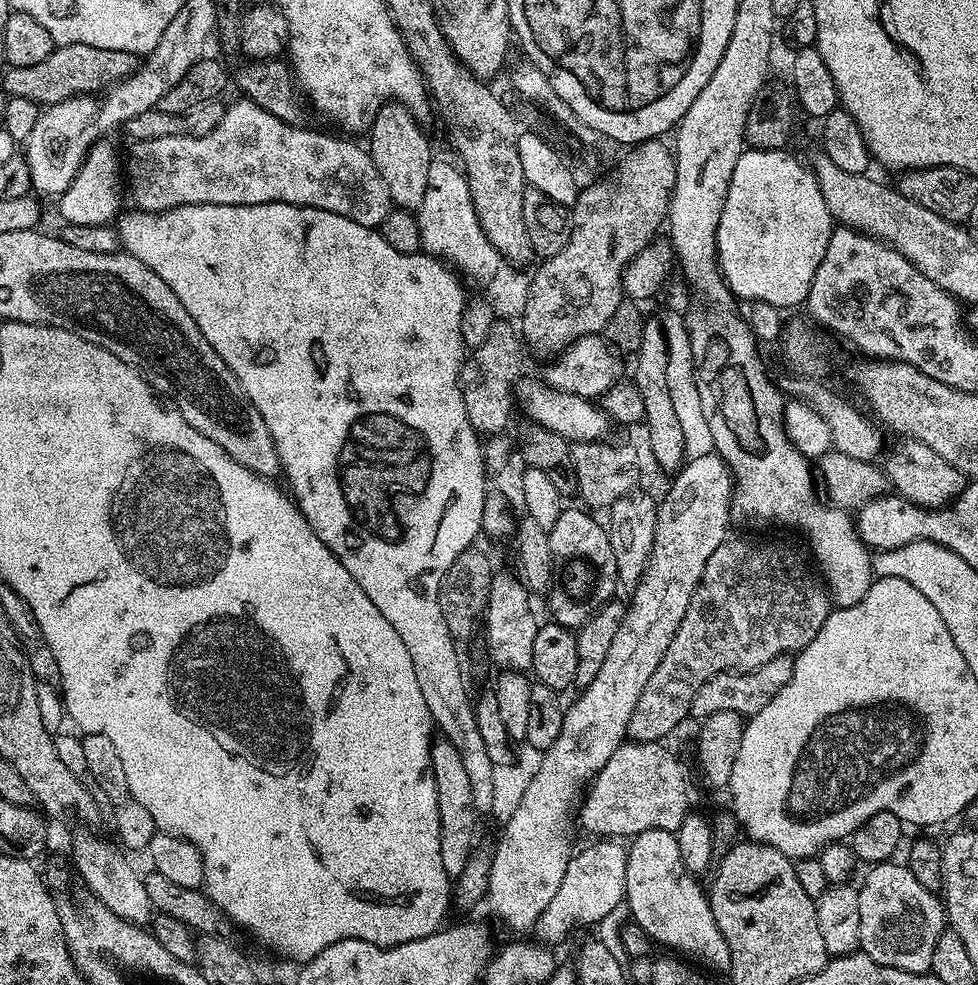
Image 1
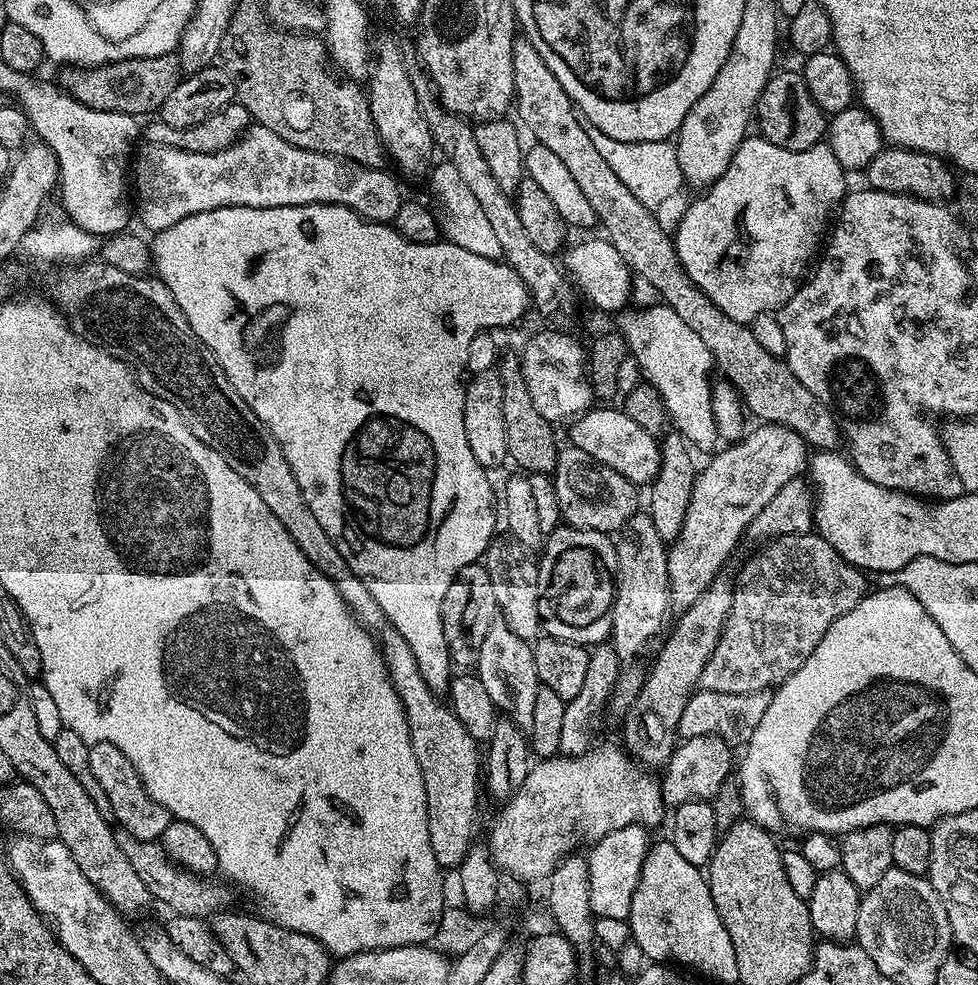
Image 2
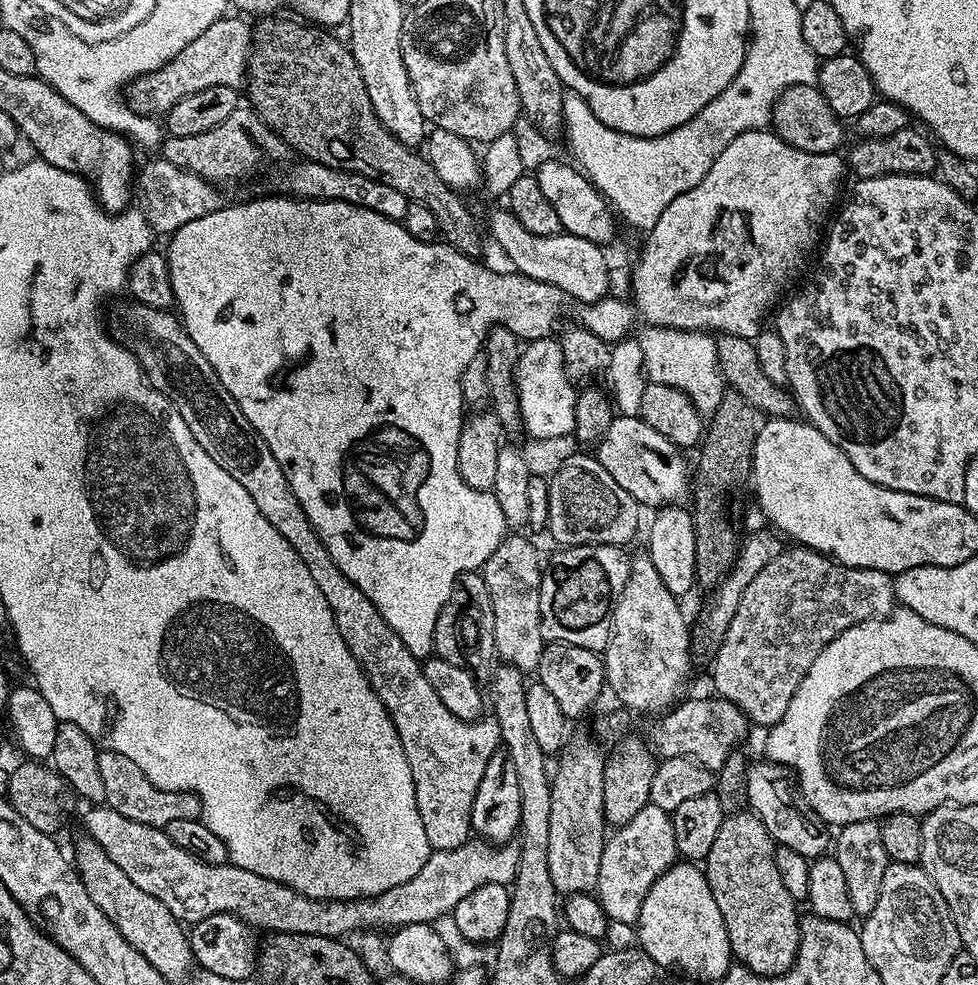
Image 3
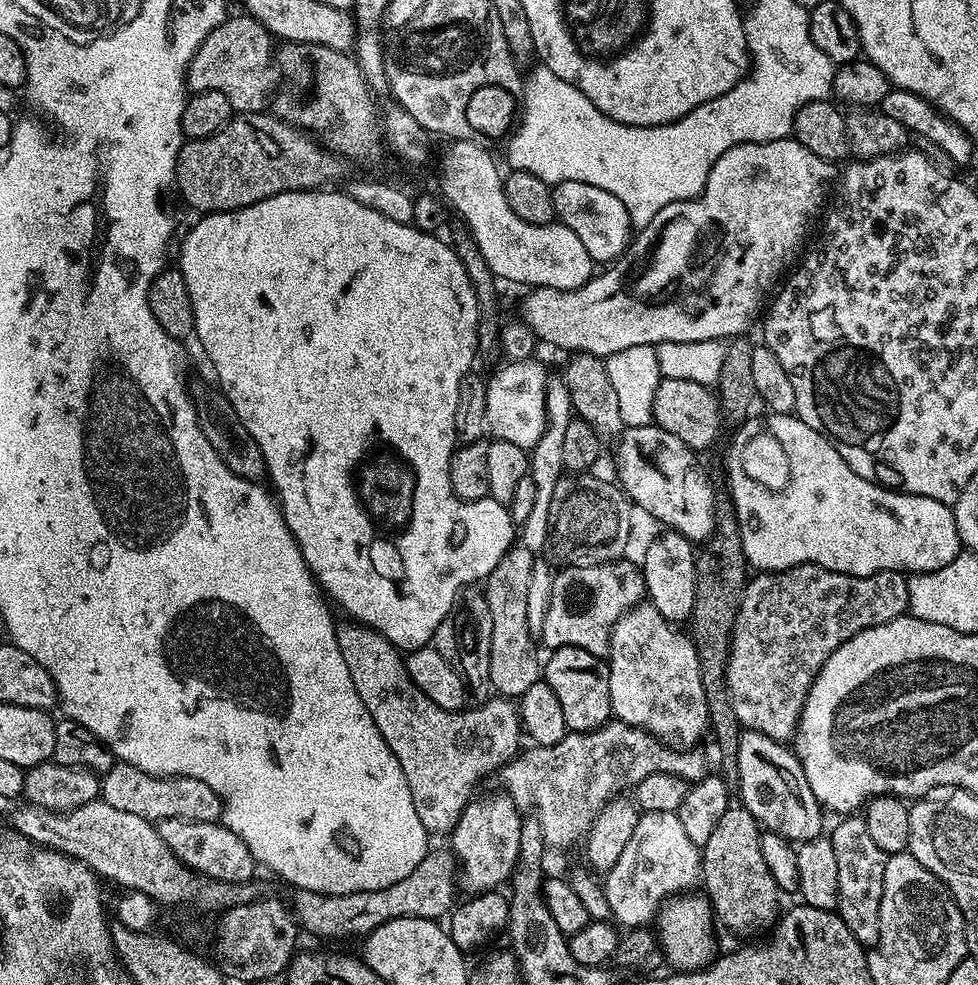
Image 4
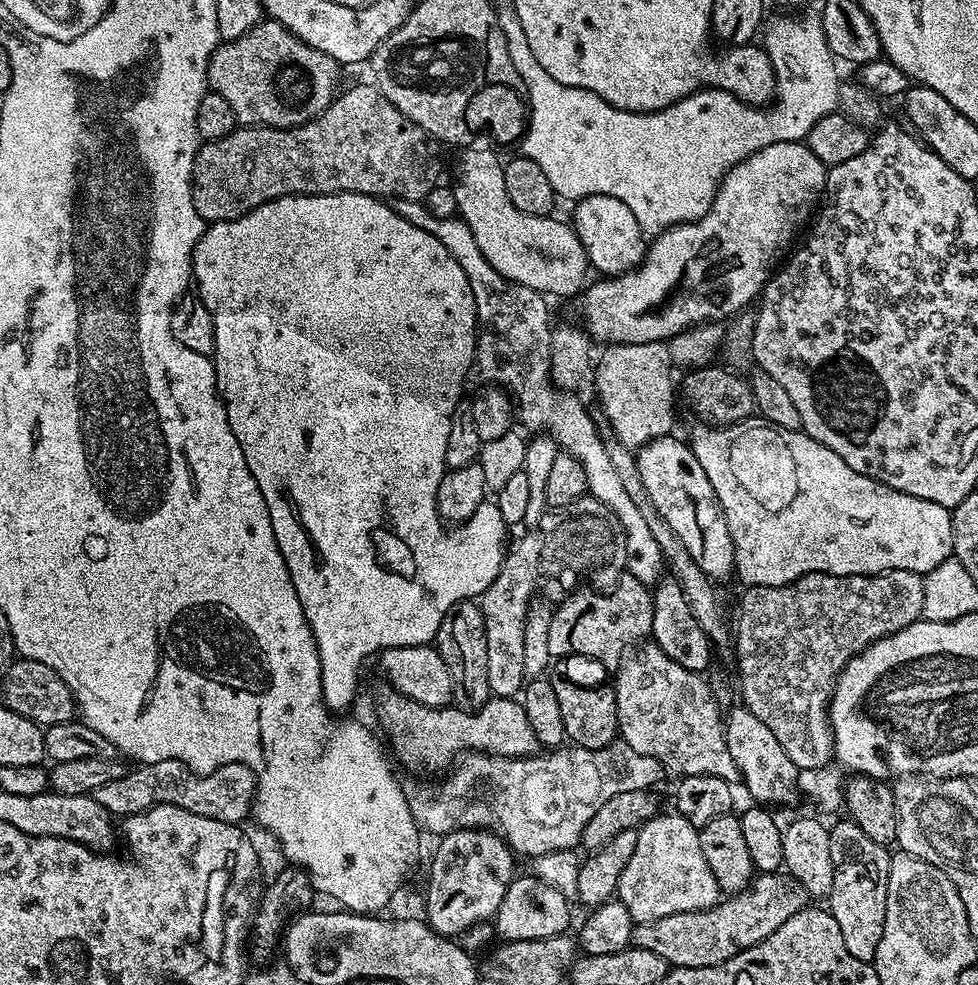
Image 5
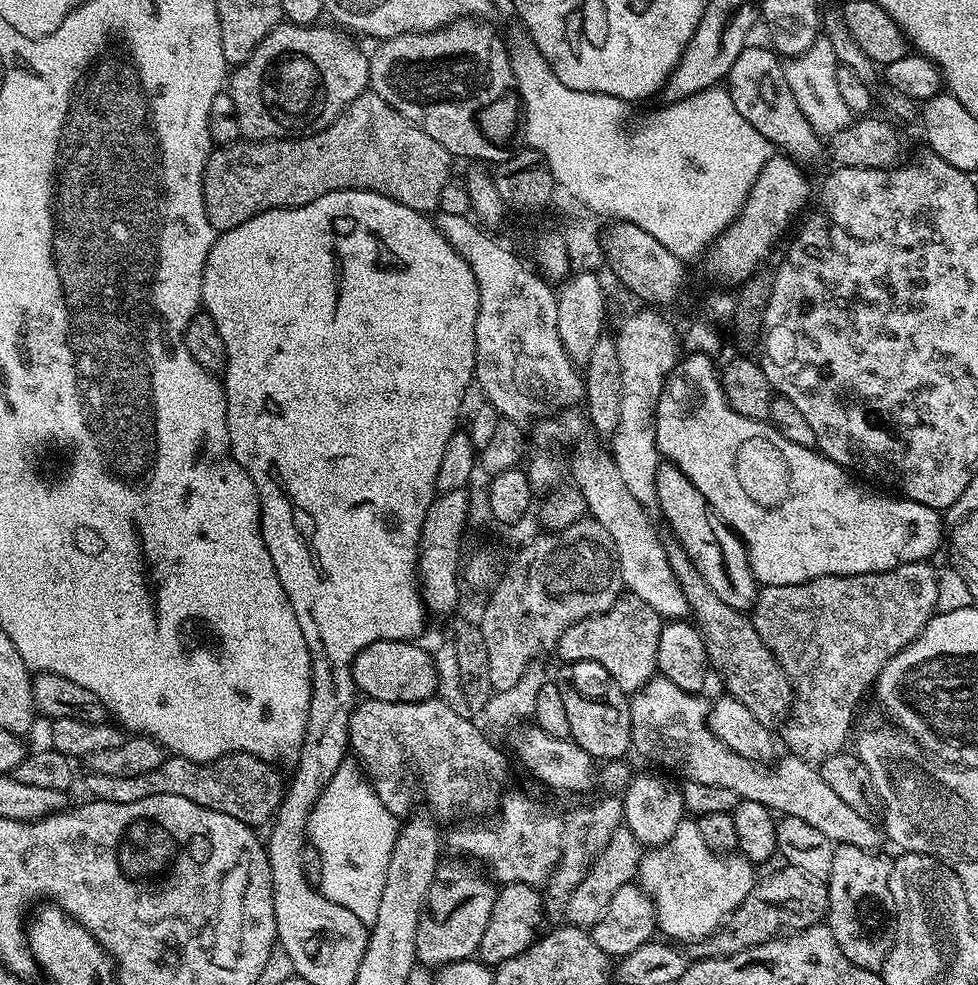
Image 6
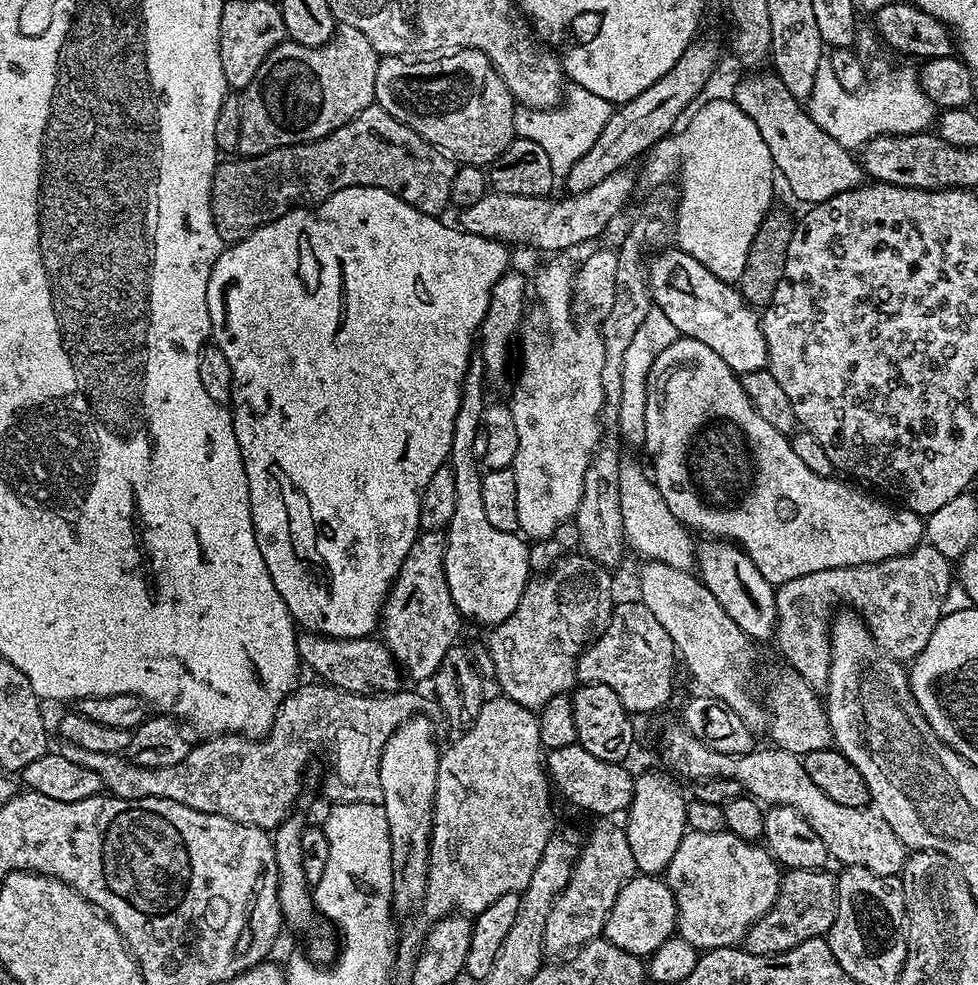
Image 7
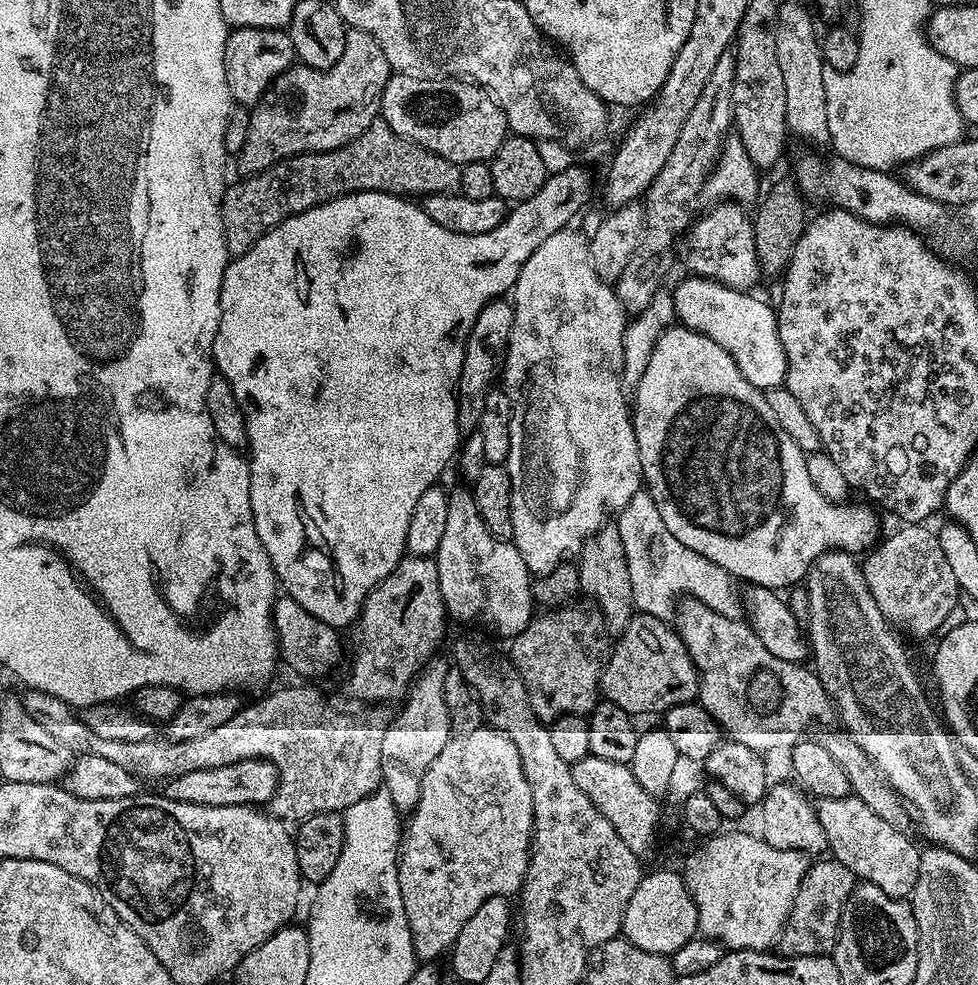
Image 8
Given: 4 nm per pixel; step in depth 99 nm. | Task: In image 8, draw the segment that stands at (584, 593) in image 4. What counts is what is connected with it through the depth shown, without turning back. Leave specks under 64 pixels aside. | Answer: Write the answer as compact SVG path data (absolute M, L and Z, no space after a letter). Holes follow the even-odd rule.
M645 612L633 615L624 631L619 633L616 645L611 645L610 655L600 674L600 692L609 704L617 704L629 714L636 712L657 712L663 714L679 704L691 704L700 694L700 672L694 666L680 633L671 623Z

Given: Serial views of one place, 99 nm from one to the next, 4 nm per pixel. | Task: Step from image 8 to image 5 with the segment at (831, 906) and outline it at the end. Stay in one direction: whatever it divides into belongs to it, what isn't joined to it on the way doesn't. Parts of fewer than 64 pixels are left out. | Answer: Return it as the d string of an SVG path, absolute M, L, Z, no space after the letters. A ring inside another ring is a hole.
M787 871L766 872L757 875L752 883L744 889L721 899L714 907L704 912L679 912L666 918L658 918L654 922L633 923L631 947L654 950L654 954L662 954L670 966L680 966L684 960L684 936L692 932L692 924L696 924L696 960L695 967L713 968L770 938L782 922L794 918L803 908L809 907L808 891Z

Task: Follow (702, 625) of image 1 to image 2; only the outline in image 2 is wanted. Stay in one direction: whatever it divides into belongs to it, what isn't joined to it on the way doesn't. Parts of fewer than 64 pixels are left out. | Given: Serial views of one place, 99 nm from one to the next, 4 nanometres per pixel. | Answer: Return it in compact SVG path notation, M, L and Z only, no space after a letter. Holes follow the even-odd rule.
M815 531L779 536L777 540L769 540L757 548L760 549L740 568L740 584L738 580L738 587L733 591L732 605L720 635L720 641L714 652L710 654L710 660L706 662L706 668L700 675L699 687L701 689L710 692L725 692L726 694L768 692L775 689L783 684L786 678L790 678L790 674L794 674L794 670L798 670L802 666L802 662L806 662L806 658L810 658L810 654L814 654L814 646L818 646L818 642L822 642L822 634L826 634L826 630L830 630L830 626L834 622L838 622L838 618L842 618L842 614L850 614L850 610L854 610L854 606L858 606L858 602L862 602L864 596L867 596L870 591L869 577L861 569L846 562L846 558L842 558L842 554L838 554L834 550L834 546L830 546L830 542L826 542L826 538L822 538Z

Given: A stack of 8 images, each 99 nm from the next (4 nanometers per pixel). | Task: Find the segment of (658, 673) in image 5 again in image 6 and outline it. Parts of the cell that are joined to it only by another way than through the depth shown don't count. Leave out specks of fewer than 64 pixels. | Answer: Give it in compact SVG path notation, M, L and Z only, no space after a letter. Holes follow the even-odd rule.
M659 674L645 688L641 688L630 700L630 726L632 727L632 748L640 751L648 760L677 772L684 780L702 782L705 786L722 786L734 790L741 800L762 802L781 817L802 818L802 822L814 826L826 834L832 843L849 844L869 850L879 849L882 832L871 823L869 817L850 810L826 782L822 782L820 769L815 763L791 754L777 759L771 766L758 764L754 760L734 754L710 730L708 725L709 701L704 696L680 689L672 681Z

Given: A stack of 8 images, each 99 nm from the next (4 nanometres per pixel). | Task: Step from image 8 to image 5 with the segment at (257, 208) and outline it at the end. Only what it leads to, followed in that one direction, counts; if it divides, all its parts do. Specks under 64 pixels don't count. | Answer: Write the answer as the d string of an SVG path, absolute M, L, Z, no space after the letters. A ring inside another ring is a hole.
M375 83L346 88L322 115L296 128L237 126L222 138L201 143L192 171L194 210L198 210L200 217L208 224L217 224L242 218L250 210L283 196L325 196L335 192L353 192L383 198L388 202L422 202L441 179L440 160L432 149L434 144L428 133L410 122L406 114L399 112L380 93Z

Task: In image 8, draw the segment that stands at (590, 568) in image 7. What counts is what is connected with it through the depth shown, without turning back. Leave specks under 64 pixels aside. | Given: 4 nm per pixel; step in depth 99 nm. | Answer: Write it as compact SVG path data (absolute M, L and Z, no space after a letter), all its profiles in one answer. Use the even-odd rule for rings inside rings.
M572 607L537 615L511 641L511 662L526 686L532 713L542 722L559 716L587 717L598 703L600 674L606 660L605 633L595 615L587 616L582 609Z

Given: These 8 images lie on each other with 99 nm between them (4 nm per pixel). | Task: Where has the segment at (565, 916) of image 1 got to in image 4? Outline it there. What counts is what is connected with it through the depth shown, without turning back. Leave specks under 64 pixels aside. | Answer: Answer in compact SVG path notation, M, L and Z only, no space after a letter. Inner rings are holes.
M645 812L630 843L622 850L618 862L603 877L606 902L610 902L612 920L625 929L642 928L655 921L665 900L688 894L702 880L702 852L690 842L682 822L674 812Z

